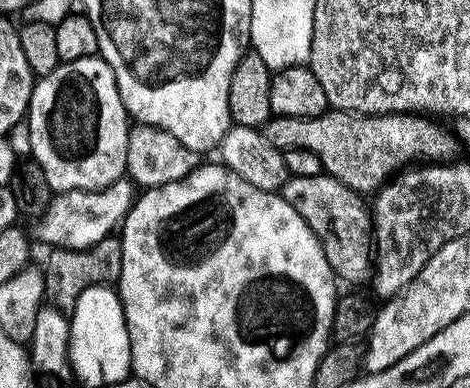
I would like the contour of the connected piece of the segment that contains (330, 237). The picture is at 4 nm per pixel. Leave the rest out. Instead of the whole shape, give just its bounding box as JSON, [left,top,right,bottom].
[280,174,376,284]

